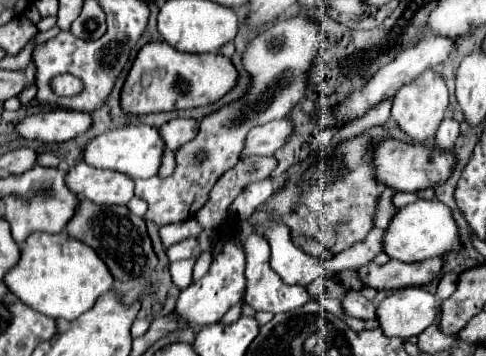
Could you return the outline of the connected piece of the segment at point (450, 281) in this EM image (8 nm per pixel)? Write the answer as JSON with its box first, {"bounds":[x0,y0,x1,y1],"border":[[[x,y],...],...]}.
{"bounds":[437,273,457,301],"border":[[[445,273],[437,285],[437,297],[443,301],[455,293],[457,287],[457,273]]]}

